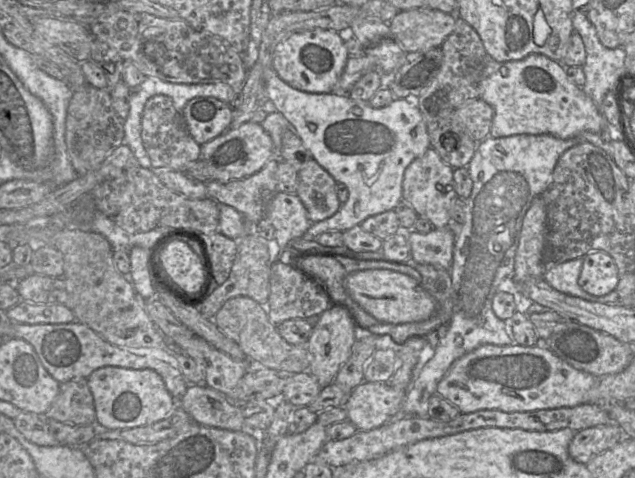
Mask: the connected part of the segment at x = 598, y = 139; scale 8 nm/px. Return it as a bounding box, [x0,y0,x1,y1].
[401,118,618,418]

